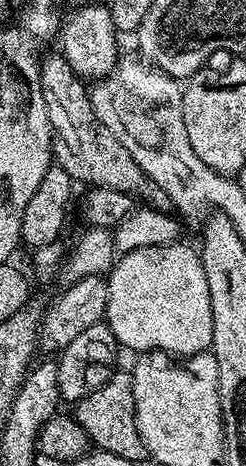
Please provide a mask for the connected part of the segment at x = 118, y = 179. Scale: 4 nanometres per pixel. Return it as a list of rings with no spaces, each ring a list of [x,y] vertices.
[[[45,54],[41,58],[40,84],[42,97],[46,101],[46,113],[50,117],[55,166],[66,169],[66,173],[70,173],[77,184],[118,189],[157,211],[173,210],[170,197],[166,197],[166,193],[162,193],[162,189],[154,185],[154,181],[150,181],[146,173],[142,173],[138,161],[130,157],[122,141],[118,141],[118,137],[114,137],[114,133],[110,133],[110,129],[106,129],[106,125],[98,121],[98,117],[92,112],[92,100],[85,80],[80,79],[74,69],[70,69],[63,54]]]

